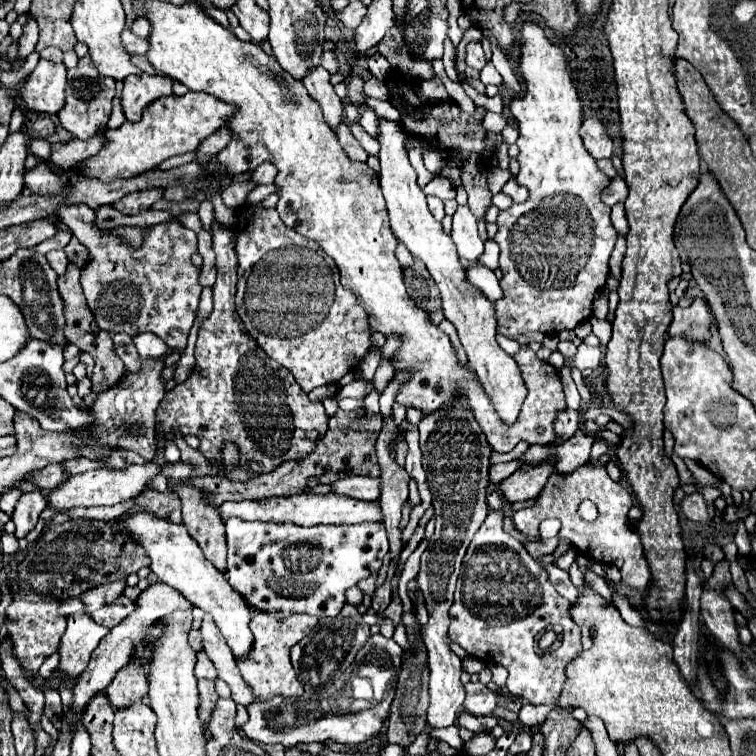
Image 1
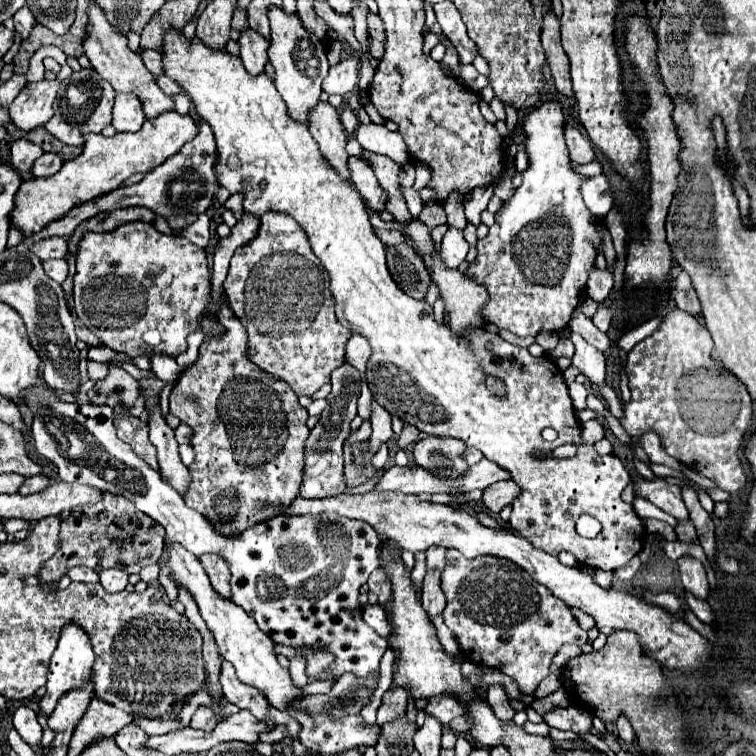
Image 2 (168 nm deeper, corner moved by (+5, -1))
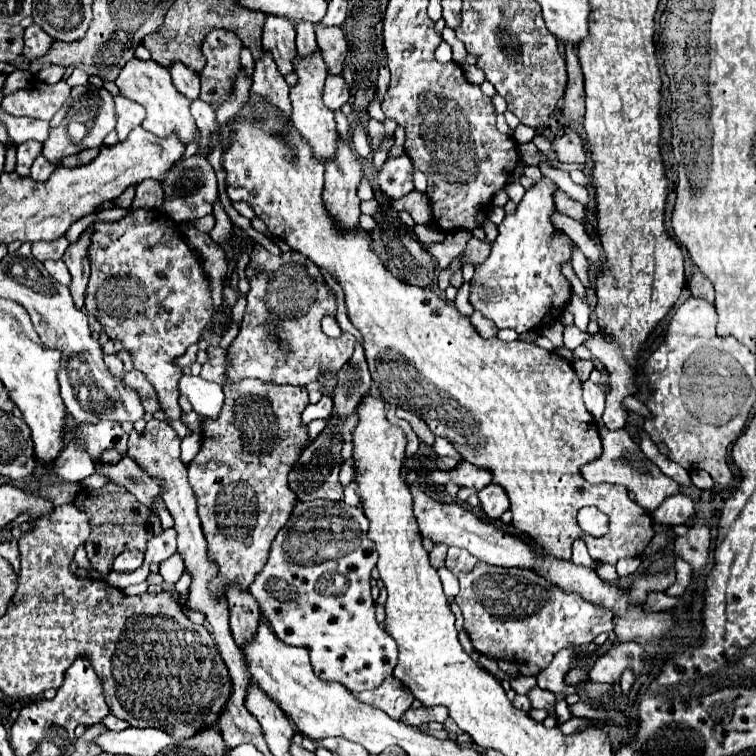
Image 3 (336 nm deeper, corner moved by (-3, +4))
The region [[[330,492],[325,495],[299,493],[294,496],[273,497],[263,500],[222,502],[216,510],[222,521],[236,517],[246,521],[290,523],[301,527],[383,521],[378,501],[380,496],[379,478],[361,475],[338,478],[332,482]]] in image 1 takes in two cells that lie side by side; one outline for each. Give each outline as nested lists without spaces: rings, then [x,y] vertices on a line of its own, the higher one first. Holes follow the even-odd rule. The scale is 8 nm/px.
[[[354,475],[338,478],[331,484],[332,494],[354,498],[361,501],[378,501],[380,496],[379,478]]]
[[[299,493],[294,496],[273,497],[263,500],[222,502],[216,510],[222,521],[228,521],[229,518],[236,517],[246,521],[290,523],[301,527],[383,521],[379,501],[354,500],[354,498],[332,493],[325,495]]]

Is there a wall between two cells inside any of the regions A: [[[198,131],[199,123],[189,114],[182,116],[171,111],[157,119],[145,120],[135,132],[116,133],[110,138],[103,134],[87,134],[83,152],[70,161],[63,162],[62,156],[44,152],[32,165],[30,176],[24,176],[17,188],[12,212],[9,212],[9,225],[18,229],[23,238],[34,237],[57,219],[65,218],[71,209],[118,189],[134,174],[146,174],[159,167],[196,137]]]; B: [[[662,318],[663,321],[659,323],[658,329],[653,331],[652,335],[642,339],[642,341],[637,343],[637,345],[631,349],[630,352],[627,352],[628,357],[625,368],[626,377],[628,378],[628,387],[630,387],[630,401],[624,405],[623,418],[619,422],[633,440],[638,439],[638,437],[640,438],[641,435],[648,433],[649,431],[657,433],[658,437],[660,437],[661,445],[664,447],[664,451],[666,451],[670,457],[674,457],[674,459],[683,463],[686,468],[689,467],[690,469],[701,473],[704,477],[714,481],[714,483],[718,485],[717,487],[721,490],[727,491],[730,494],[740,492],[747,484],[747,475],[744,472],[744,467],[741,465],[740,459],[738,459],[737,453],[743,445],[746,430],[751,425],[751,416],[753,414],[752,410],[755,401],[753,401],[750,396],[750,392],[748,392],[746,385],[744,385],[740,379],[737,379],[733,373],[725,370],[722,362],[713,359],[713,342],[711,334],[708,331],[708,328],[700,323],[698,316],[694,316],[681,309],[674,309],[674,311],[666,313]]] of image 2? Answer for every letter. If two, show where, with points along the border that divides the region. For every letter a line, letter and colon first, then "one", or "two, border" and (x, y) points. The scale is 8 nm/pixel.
A: two, border (63, 162), (61, 167), (51, 175), (29, 176)
B: one

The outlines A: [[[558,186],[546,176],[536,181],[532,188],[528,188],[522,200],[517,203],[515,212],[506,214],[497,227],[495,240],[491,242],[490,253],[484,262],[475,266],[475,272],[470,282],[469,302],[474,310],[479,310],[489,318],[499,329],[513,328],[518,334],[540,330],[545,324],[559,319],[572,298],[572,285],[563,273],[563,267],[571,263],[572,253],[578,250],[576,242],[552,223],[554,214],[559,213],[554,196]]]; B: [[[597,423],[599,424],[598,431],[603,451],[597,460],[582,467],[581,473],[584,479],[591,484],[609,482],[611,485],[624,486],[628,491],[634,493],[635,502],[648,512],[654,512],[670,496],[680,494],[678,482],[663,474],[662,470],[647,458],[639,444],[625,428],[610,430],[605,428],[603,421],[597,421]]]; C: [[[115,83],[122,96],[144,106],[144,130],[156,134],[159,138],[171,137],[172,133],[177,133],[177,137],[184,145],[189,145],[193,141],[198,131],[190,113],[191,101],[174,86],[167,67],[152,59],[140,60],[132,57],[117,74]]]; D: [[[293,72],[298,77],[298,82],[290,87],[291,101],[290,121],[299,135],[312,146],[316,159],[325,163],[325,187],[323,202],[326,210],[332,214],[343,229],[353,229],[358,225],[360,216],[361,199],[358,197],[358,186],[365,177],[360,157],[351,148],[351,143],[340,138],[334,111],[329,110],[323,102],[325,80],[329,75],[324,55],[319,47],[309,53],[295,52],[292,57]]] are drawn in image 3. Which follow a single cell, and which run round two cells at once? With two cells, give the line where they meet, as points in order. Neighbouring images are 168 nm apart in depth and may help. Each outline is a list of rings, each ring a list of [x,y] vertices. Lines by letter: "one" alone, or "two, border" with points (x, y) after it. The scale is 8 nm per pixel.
A: one
B: one
C: one
D: two, border (338, 135), (335, 139), (334, 153), (323, 161)

